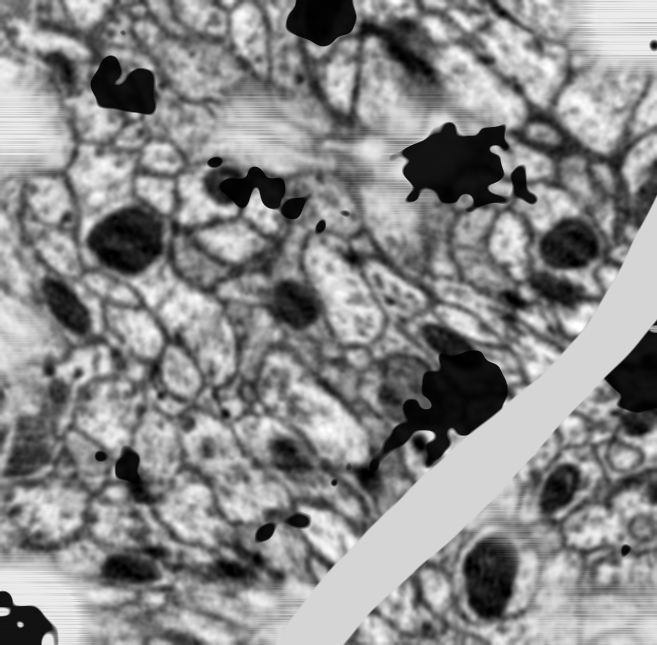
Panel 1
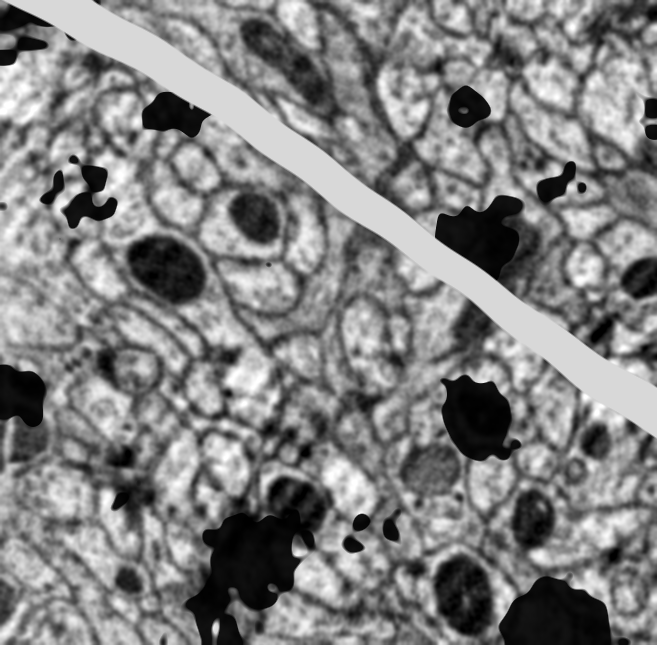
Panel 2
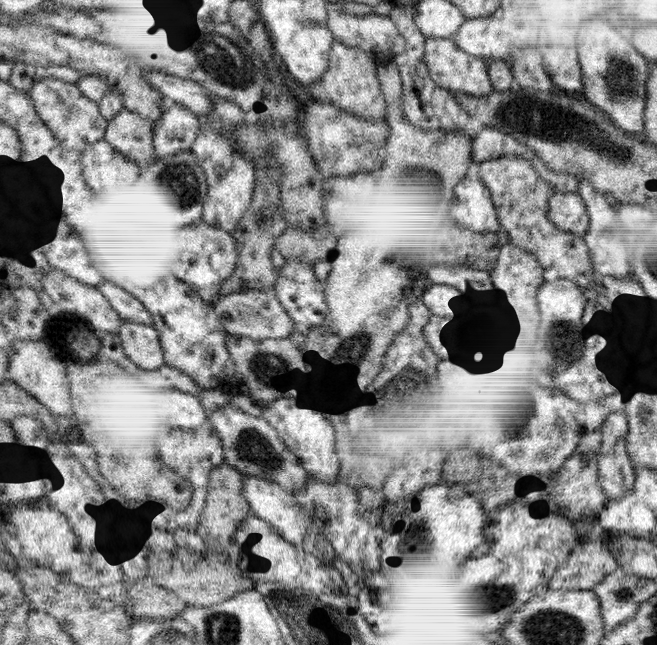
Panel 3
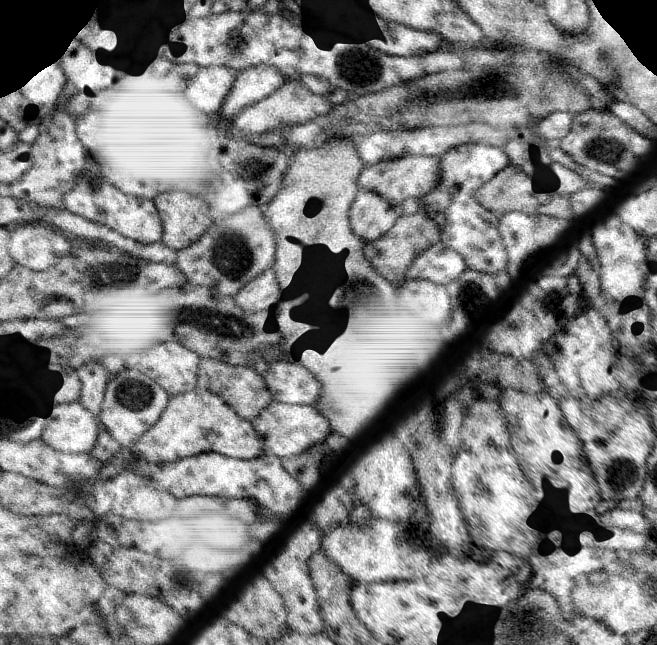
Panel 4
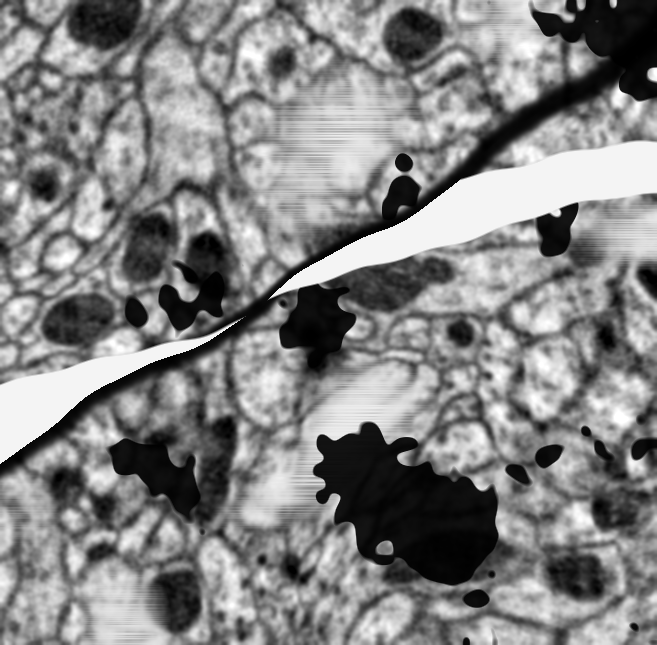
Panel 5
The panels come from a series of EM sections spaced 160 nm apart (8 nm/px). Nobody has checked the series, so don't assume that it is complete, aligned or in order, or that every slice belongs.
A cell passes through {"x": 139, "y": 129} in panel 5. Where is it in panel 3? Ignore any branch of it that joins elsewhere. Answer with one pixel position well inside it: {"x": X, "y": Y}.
{"x": 447, "y": 64}

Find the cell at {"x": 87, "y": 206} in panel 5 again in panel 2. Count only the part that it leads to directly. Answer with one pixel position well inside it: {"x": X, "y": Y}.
{"x": 620, "y": 107}

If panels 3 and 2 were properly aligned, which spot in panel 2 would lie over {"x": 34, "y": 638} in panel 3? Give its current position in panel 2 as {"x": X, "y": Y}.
{"x": 63, "y": 629}

